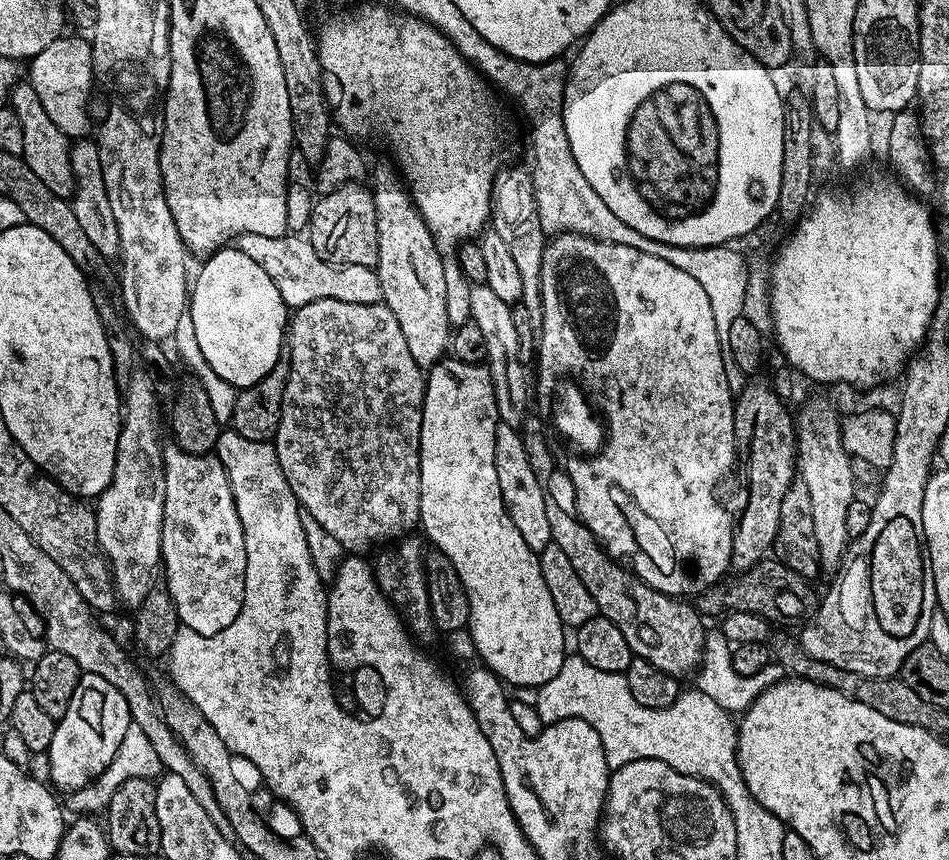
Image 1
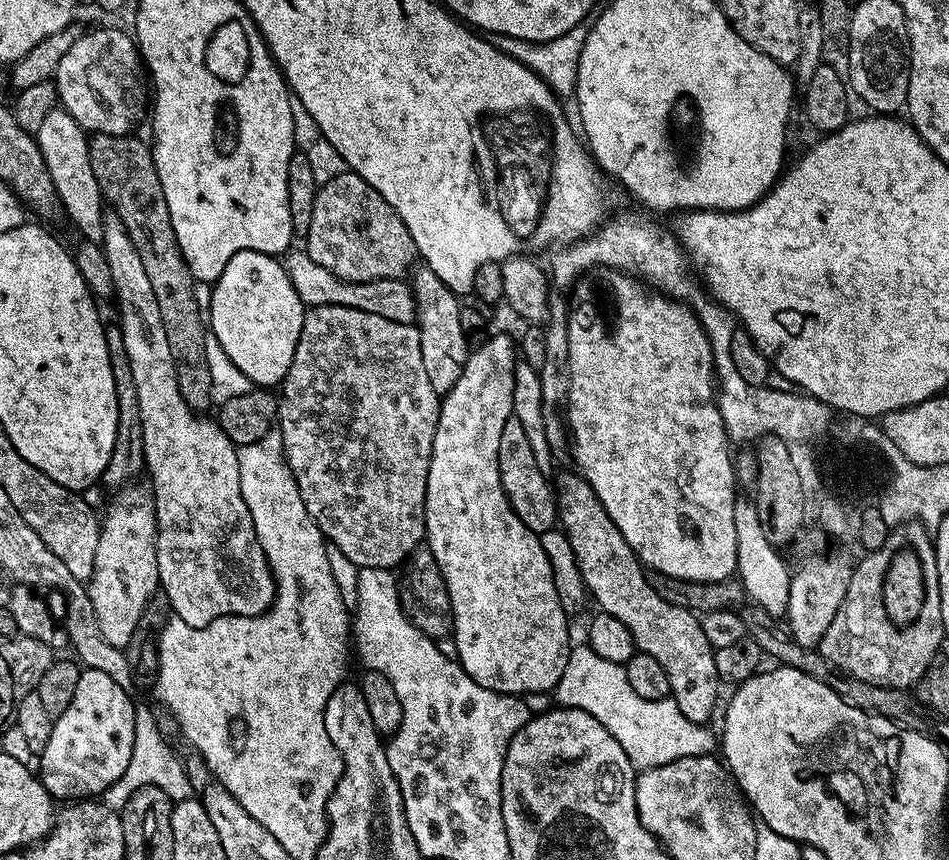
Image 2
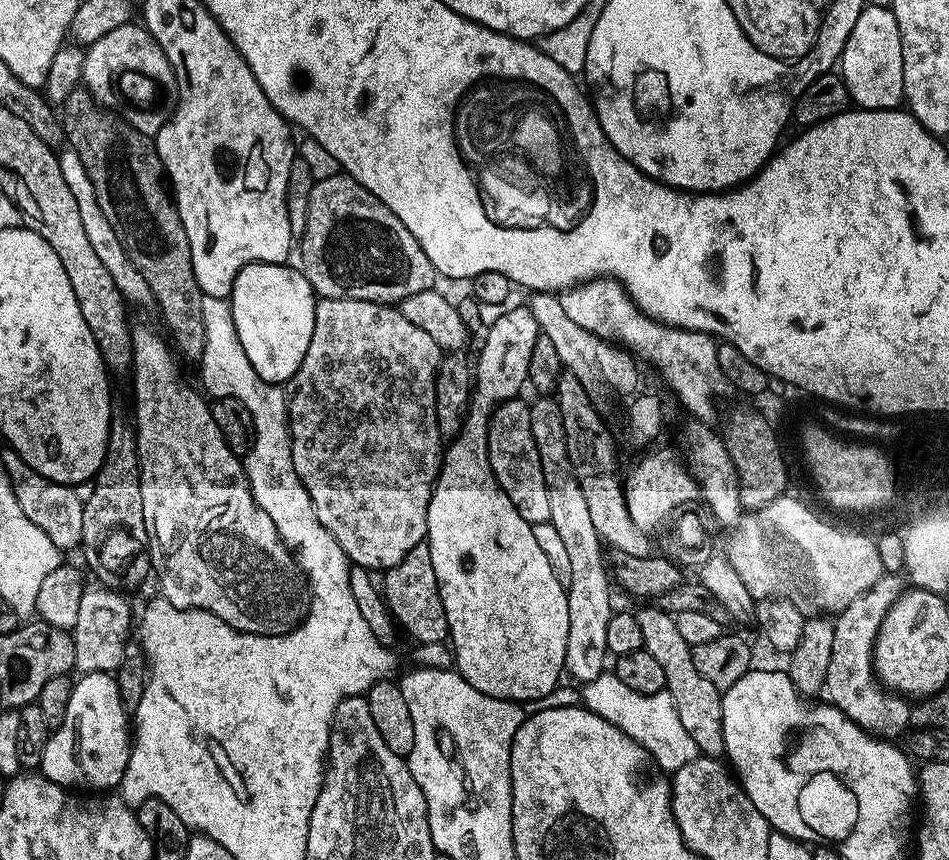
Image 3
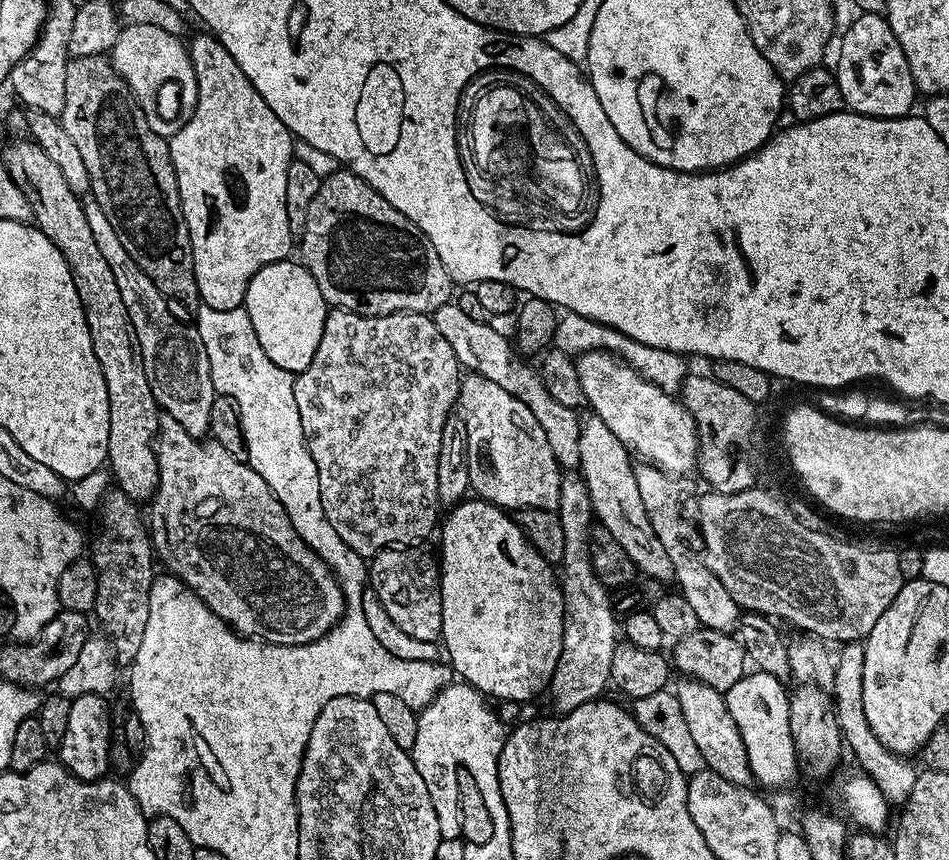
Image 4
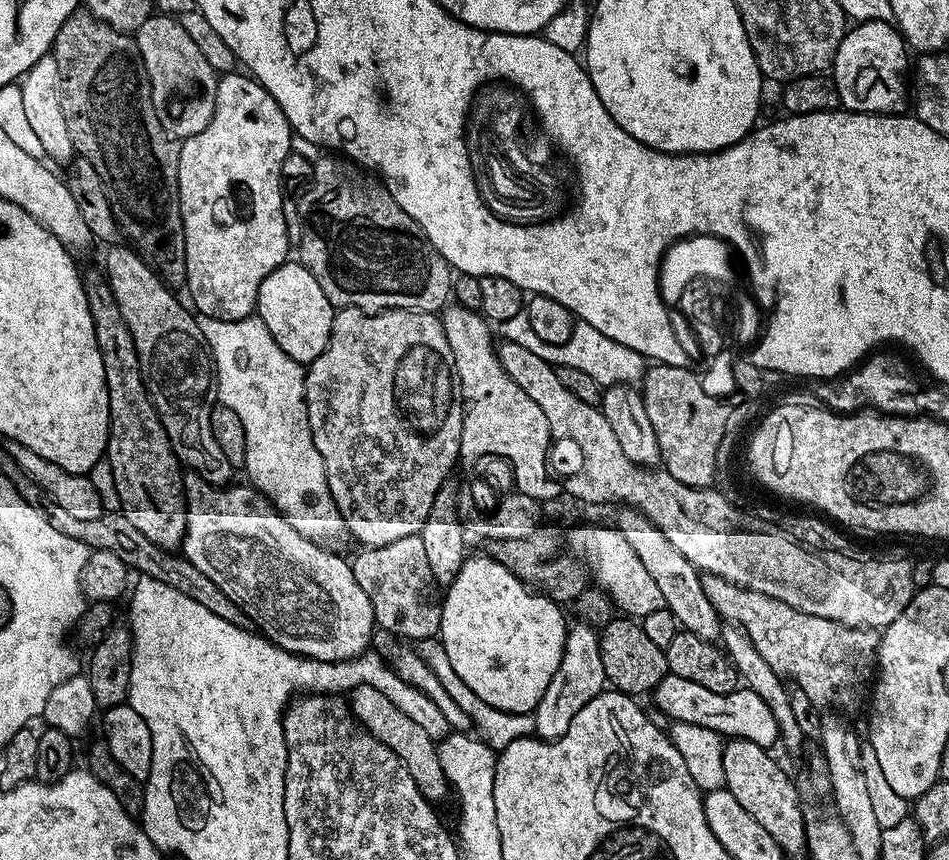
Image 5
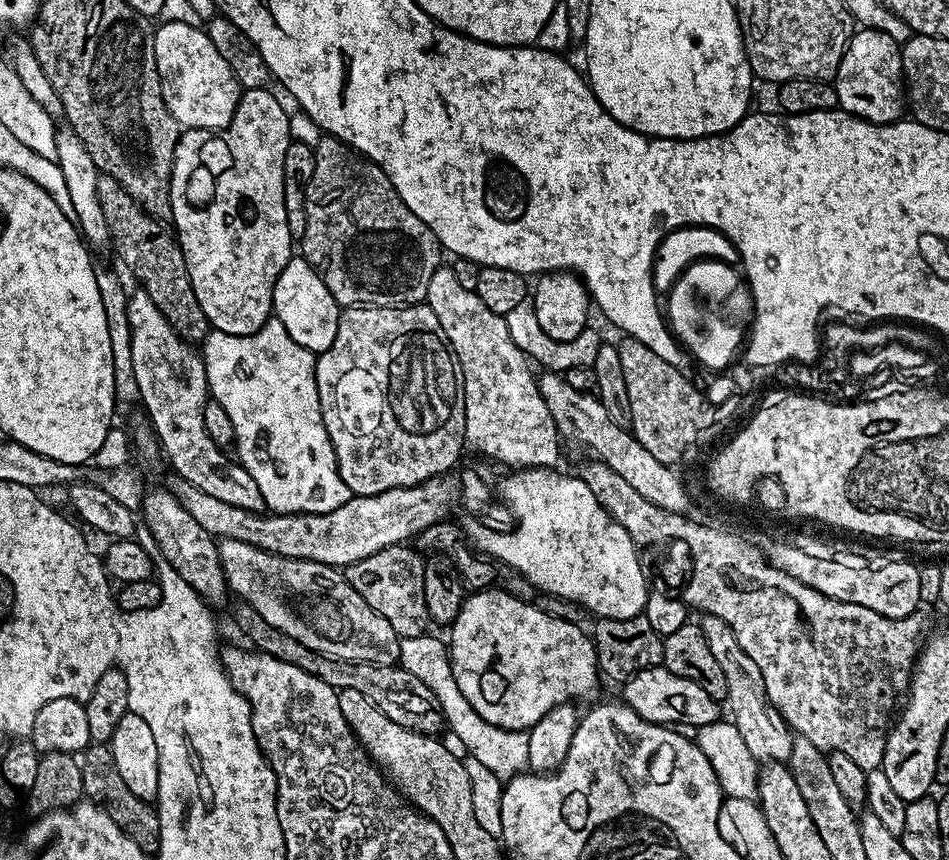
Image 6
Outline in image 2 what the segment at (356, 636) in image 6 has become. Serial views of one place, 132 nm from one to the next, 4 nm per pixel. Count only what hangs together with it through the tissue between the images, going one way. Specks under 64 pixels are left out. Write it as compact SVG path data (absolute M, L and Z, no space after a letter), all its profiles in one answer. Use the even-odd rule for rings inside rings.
M114 214L104 217L102 247L106 266L110 266L110 278L114 278L114 301L120 311L118 323L126 342L126 358L130 358L130 370L134 374L134 387L138 390L138 410L142 410L144 467L156 503L160 588L168 596L171 611L195 628L206 626L220 616L261 616L276 601L278 580L272 575L272 565L258 542L250 510L242 498L237 445L215 419L207 420L207 415L186 406L186 398L182 398L182 390L178 390L174 354L170 354L170 342L166 342L166 326L162 326L162 314L158 314L158 298L154 298L150 278L146 278L142 258L138 258L138 250L134 250L134 242L130 242L130 234L126 234L126 226L122 226Z

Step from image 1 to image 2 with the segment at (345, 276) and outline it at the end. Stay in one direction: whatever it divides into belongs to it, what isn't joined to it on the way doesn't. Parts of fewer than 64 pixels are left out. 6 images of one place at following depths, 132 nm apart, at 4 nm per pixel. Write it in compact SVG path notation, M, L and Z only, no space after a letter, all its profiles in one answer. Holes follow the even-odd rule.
M296 251L287 253L283 265L294 290L298 290L298 298L305 306L317 308L327 304L337 304L354 310L366 310L366 314L378 314L378 318L390 318L390 322L415 324L416 295L412 292L412 285L407 279L382 278L374 282L350 282L330 274L326 266L318 266L308 257L307 251Z

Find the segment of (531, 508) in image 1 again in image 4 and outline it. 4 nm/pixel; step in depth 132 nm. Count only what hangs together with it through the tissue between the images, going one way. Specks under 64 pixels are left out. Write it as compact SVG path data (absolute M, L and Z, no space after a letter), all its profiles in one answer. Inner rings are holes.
M468 374L460 381L458 412L466 422L469 453L476 454L479 448L488 451L492 481L486 496L491 503L505 510L537 508L556 512L559 509L562 472L552 457L550 442L546 442L546 430L538 426L538 418L514 394L506 394L490 378Z

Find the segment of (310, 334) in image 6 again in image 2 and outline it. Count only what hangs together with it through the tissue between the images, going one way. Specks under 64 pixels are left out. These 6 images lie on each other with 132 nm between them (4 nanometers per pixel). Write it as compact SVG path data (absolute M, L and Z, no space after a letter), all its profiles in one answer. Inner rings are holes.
M254 250L239 252L234 254L234 258L230 258L230 262L226 262L226 270L222 270L210 291L212 305L207 308L206 316L210 321L211 335L216 336L222 350L226 350L226 358L230 358L230 362L234 362L234 366L238 366L238 370L242 370L242 374L246 374L246 378L253 385L279 385L294 358L306 311L306 306L298 298L298 290L294 290L283 263L275 256L267 256Z

